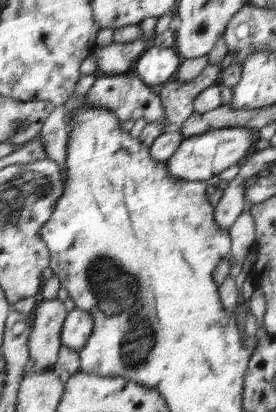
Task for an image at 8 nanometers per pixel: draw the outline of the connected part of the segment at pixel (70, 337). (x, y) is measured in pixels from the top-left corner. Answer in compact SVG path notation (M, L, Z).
M74 308L68 311L67 319L63 323L62 345L75 352L80 351L91 337L92 314L83 309Z

